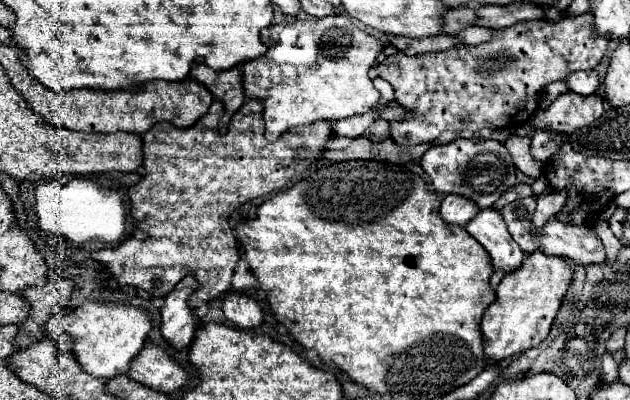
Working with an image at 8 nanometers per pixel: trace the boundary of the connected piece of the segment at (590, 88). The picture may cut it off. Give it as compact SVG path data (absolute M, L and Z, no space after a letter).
M587 70L587 72L573 72L571 76L567 76L565 80L569 84L569 88L581 96L591 96L597 92L601 80L597 76L595 70Z

